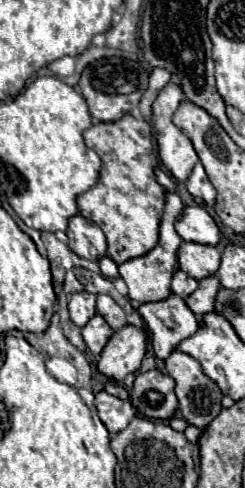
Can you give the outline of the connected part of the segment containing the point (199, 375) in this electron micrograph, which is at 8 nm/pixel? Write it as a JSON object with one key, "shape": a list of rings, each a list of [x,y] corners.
{"shape":[[[174,351],[164,363],[166,363],[168,375],[176,381],[176,397],[178,397],[178,403],[180,403],[180,413],[182,413],[182,417],[184,417],[190,425],[196,425],[198,429],[206,429],[208,423],[212,423],[212,419],[222,411],[220,401],[222,401],[224,395],[220,393],[220,389],[216,387],[216,383],[212,383],[212,381],[202,373],[200,363],[198,363],[194,357],[190,357],[190,355],[182,353],[182,351]]]}

